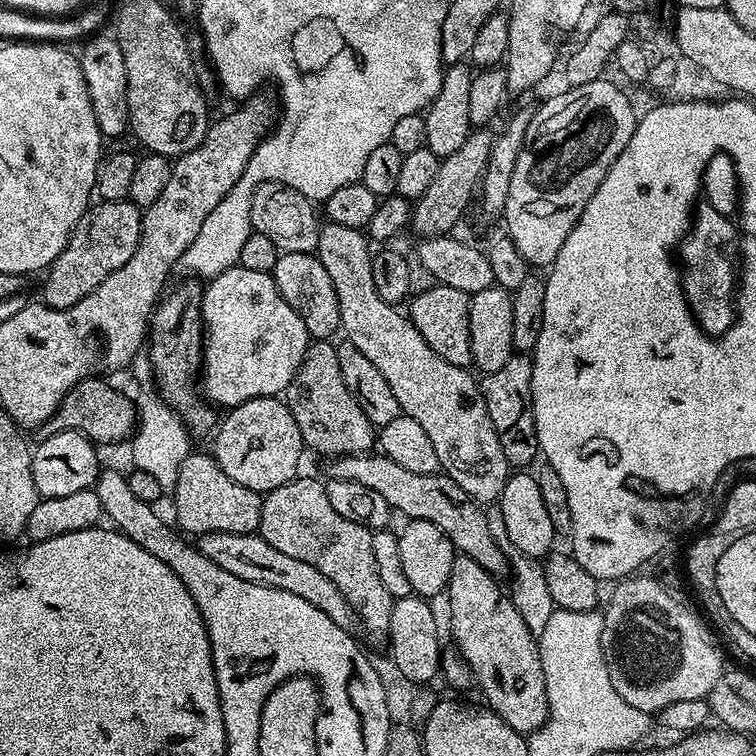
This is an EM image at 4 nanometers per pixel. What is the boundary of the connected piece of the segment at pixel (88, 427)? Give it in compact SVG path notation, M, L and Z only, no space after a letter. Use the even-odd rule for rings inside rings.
M107 379L79 380L68 391L66 398L62 398L58 410L54 410L54 414L50 418L46 418L46 422L42 422L42 426L38 426L34 430L35 439L41 441L54 434L80 432L100 446L103 444L120 444L124 439L125 443L135 433L138 408L134 400L131 400L126 393L111 388L104 380Z

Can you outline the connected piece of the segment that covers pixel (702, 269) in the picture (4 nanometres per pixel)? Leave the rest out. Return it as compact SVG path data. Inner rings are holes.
M700 202L694 209L687 236L678 245L680 283L688 309L700 329L713 338L731 328L734 319L734 297L738 292L738 260L734 255L737 240L737 225L710 204Z

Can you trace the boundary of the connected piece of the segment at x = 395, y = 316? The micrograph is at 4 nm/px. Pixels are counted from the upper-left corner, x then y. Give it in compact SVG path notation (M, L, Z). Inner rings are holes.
M331 222L325 223L320 229L320 237L314 252L315 255L319 256L322 266L326 266L326 274L330 274L330 282L334 282L334 294L338 294L340 332L343 339L349 344L358 346L358 350L362 350L362 354L366 354L366 358L370 358L370 362L374 362L374 367L382 373L382 378L386 378L390 390L394 393L394 398L398 398L398 406L401 413L414 418L414 422L418 422L418 426L422 426L422 430L426 430L426 434L430 437L430 442L434 446L434 451L438 453L438 462L443 475L450 477L454 482L458 482L458 486L462 486L462 490L466 490L468 497L475 500L477 504L481 506L495 505L502 494L502 486L506 486L508 481L510 465L506 462L506 454L502 454L502 442L498 442L498 434L494 430L494 422L490 422L490 414L486 414L486 402L480 393L477 377L472 377L473 373L469 369L450 366L450 362L438 358L438 354L434 354L434 350L430 350L430 346L426 346L426 338L422 338L422 334L418 334L418 330L413 326L407 315L397 305L386 303L382 298L382 294L378 294L378 286L374 286L374 266L372 265L374 252L373 249L370 250L368 247L370 247L370 241L361 229Z

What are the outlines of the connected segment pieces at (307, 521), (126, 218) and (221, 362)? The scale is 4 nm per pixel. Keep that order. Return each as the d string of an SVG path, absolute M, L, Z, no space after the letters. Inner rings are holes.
M303 476L264 496L258 535L270 542L270 546L282 550L282 554L291 554L302 562L310 562L310 566L318 566L342 592L342 598L350 602L359 627L364 627L372 636L387 637L394 597L382 586L382 578L378 578L372 532L337 514L326 498L324 484Z
M106 200L96 202L89 207L83 218L76 223L72 237L66 242L62 254L47 269L44 280L43 303L49 308L69 308L74 306L86 294L90 294L114 270L126 266L138 250L140 237L141 209L131 200Z
M237 266L211 277L209 284L212 285L203 289L201 301L206 329L202 365L203 395L213 405L221 409L224 407L224 410L234 409L254 398L279 397L294 378L298 366L302 366L302 358L310 343L306 322L302 322L294 306L282 298L271 272L246 270Z

